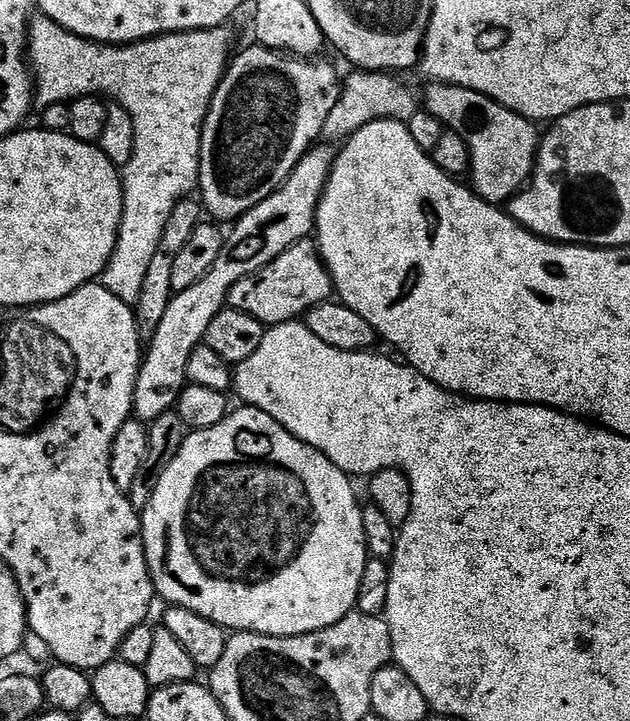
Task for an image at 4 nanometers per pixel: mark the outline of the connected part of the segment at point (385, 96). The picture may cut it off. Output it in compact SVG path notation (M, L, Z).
M360 70L353 71L353 73L349 80L343 81L340 100L334 106L334 110L330 110L330 118L326 118L322 133L325 141L347 141L349 136L354 135L357 130L370 122L378 122L379 120L407 121L410 110L417 107L417 97L415 100L414 97L408 96L407 86L399 84L395 75Z

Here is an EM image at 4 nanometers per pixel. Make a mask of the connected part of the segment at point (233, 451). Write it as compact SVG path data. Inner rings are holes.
M247 406L237 409L237 412L236 409L229 411L228 416L218 422L218 426L210 426L210 430L189 431L185 435L174 462L166 466L166 474L158 478L158 486L154 486L154 494L142 510L144 556L148 559L148 569L159 599L168 600L164 602L177 608L194 610L194 614L202 614L202 618L225 630L236 632L257 632L263 636L301 636L334 626L334 622L356 608L358 586L362 586L362 570L366 570L370 559L362 530L362 504L356 501L353 481L347 472L334 466L330 458L314 450L314 446L294 438L282 425L274 422L270 414Z

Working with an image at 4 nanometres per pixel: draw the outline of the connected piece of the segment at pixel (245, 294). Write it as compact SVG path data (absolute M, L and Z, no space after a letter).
M311 239L300 240L290 250L278 254L262 270L242 278L230 290L227 307L250 314L258 323L271 326L287 320L300 320L311 308L327 304L333 299L334 289L328 269L320 259L319 251Z

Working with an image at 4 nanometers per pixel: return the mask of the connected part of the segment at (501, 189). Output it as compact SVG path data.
M432 82L427 86L429 88L424 92L424 100L422 96L423 107L442 121L447 131L458 134L458 138L466 142L472 163L472 191L488 204L500 206L511 201L532 179L536 152L540 148L541 133L536 132L537 125L514 110L494 102L486 94L453 84Z

